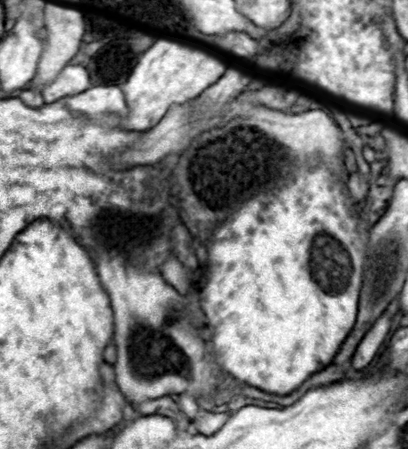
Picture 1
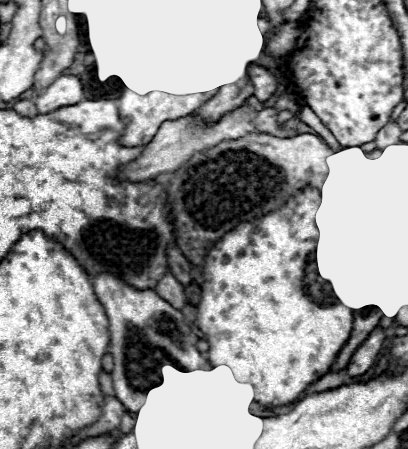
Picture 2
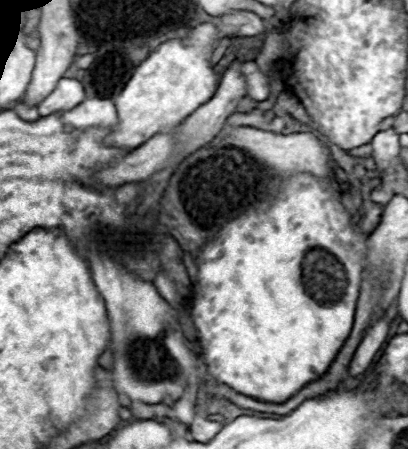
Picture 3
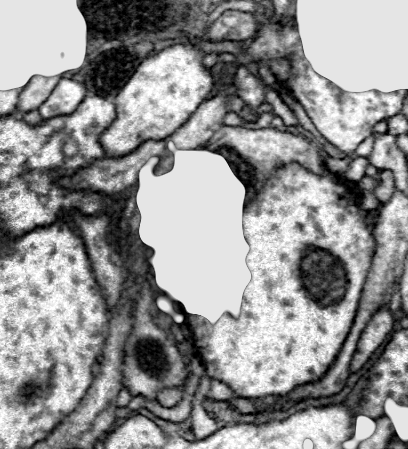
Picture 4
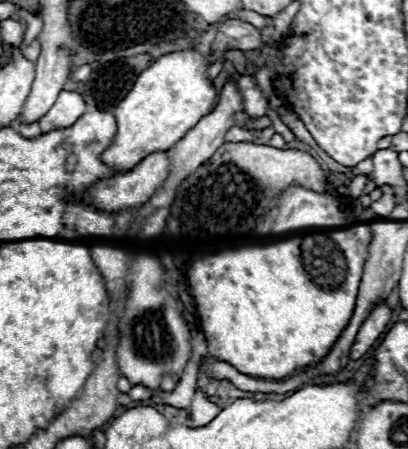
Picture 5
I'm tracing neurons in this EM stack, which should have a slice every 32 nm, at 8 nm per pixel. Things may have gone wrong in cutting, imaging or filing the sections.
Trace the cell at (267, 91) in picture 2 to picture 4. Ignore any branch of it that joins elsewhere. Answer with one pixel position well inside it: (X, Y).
(248, 88)

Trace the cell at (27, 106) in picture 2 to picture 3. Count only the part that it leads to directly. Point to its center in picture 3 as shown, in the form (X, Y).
(30, 113)

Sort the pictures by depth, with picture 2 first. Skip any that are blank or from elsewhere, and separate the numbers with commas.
2, 1, 3, 5, 4

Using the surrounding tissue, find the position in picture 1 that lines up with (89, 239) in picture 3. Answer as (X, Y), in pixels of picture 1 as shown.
(95, 227)

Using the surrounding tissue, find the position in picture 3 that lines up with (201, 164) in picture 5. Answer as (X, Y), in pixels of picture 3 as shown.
(201, 147)

